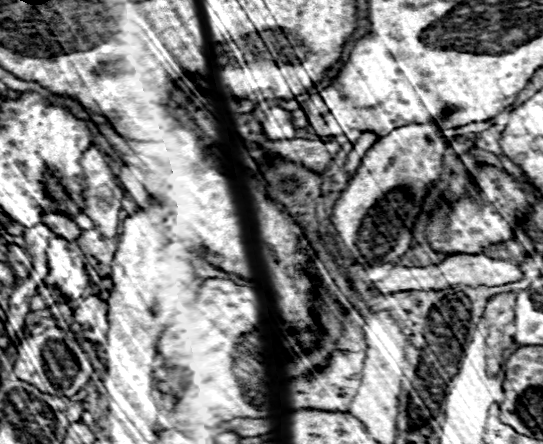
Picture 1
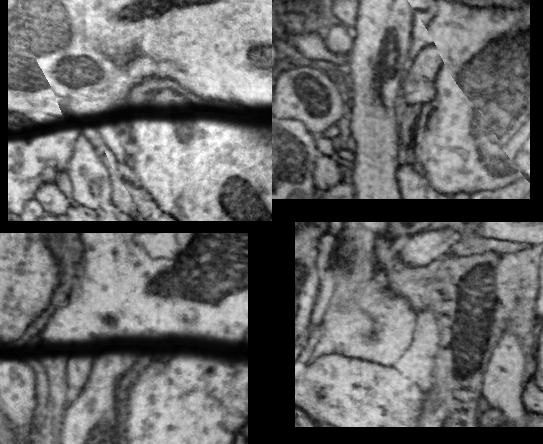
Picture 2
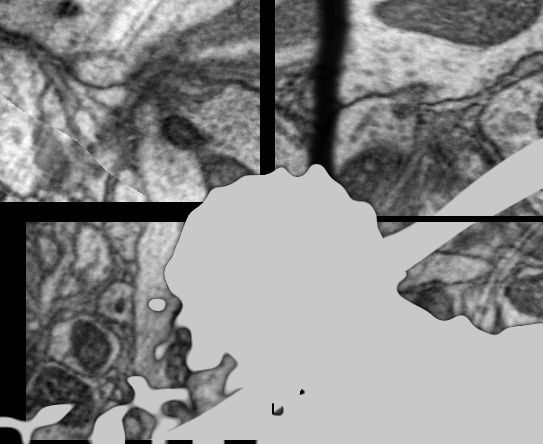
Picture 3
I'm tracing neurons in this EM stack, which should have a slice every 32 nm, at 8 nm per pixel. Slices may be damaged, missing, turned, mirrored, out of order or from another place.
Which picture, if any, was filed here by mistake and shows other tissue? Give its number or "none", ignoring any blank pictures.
none

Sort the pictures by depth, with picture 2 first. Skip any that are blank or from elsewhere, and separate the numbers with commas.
2, 1, 3

